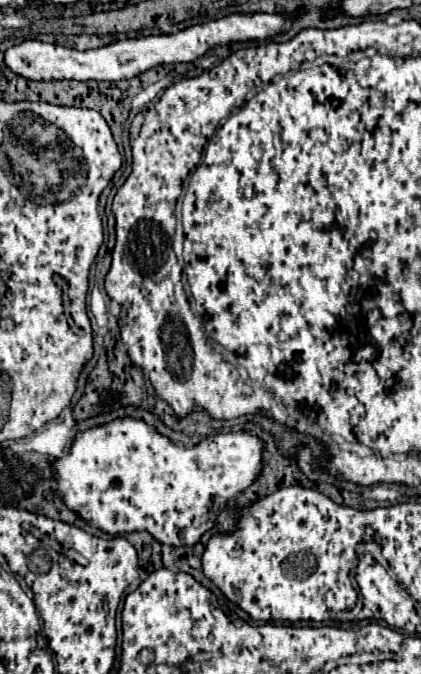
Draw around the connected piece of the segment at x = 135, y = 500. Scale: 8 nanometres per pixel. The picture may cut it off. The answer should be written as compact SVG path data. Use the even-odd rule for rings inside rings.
M122 418L122 420L114 420L114 422L112 422L112 424L106 424L106 426L102 426L102 428L92 428L92 430L86 430L86 432L80 432L80 434L78 434L78 436L76 436L76 440L74 440L74 444L72 444L72 450L70 450L70 454L68 454L68 456L66 456L66 458L62 458L62 460L56 460L56 462L54 462L54 466L52 466L52 468L56 468L56 476L60 476L60 492L64 492L64 500L68 500L68 508L76 508L76 512L80 512L80 516L84 516L84 520L86 520L86 522L90 522L90 524L92 524L92 526L96 526L96 528L100 528L100 530L104 530L104 532L108 532L108 534L124 534L124 532L132 532L132 530L146 530L146 532L150 532L150 534L152 534L152 536L154 536L154 538L156 538L156 540L158 540L158 542L162 542L162 544L168 544L168 546L194 546L194 544L196 544L196 542L198 542L198 540L200 540L200 536L202 536L202 534L204 534L204 532L206 532L206 530L210 530L210 528L212 528L212 526L214 526L214 518L216 518L216 516L214 516L214 514L210 514L210 510L212 510L212 508L214 508L214 504L212 504L212 496L220 496L220 502L222 502L222 504L224 504L224 502L226 502L226 500L228 500L228 498L230 498L230 496L236 496L236 494L238 494L238 492L242 492L242 490L246 490L246 488L248 488L248 486L250 486L250 484L252 484L252 482L254 482L254 480L256 480L256 478L258 478L258 472L260 472L260 470L262 470L262 442L260 442L260 440L258 440L258 438L256 438L256 436L250 436L250 434L248 434L248 432L230 432L230 434L216 434L216 436L208 436L208 438L206 438L206 440L202 440L202 442L200 442L200 444L196 444L196 446L194 446L194 448L190 448L190 450L186 450L186 448L180 448L180 446L176 446L176 444L172 444L172 442L170 442L170 440L168 440L168 438L164 438L164 436L160 436L160 434L156 434L156 432L154 432L154 430L152 430L152 428L150 428L150 426L146 426L146 424L144 424L144 422L142 422L142 420L134 420L134 418ZM208 514L210 514L210 516L212 516L212 518L204 518L204 520L206 520L206 528L194 528L194 526L192 526L192 520L194 520L194 518L198 518L198 516L200 516L200 518L202 518L202 516L208 516Z

